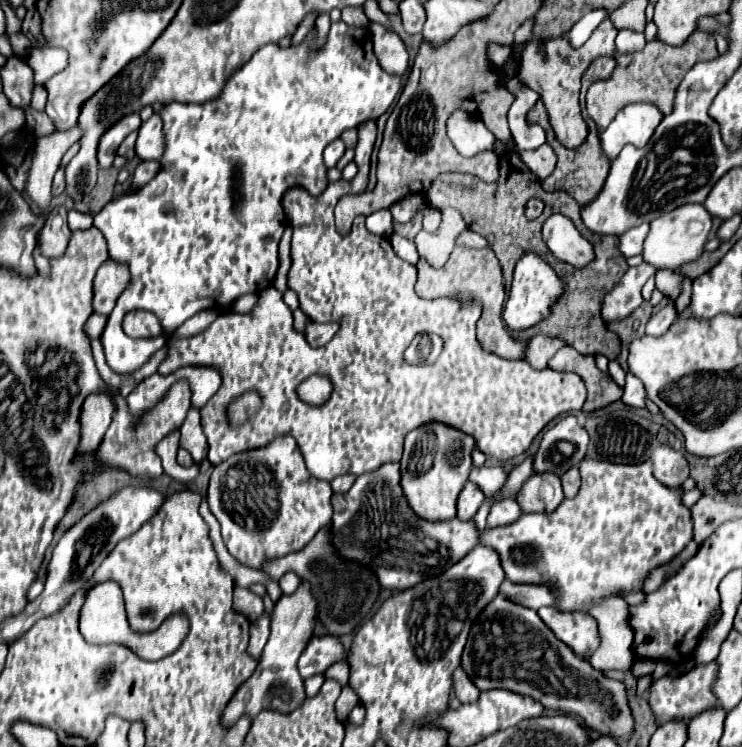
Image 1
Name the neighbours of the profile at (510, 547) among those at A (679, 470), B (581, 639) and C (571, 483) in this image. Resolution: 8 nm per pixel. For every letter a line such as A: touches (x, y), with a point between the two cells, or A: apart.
A: touches (658, 480)
B: touches (575, 609)
C: touches (580, 484)

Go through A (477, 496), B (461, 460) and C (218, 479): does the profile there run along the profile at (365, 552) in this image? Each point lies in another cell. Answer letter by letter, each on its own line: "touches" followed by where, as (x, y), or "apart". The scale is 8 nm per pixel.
A: touches (463, 520)
B: touches (411, 507)
C: touches (332, 511)

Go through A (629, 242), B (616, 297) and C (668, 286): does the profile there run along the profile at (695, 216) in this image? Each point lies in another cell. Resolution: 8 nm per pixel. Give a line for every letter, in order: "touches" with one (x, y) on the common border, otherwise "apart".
A: touches (645, 238)
B: touches (651, 266)
C: touches (666, 269)

